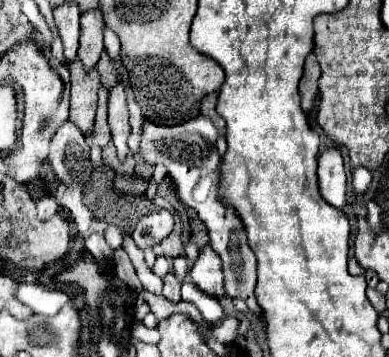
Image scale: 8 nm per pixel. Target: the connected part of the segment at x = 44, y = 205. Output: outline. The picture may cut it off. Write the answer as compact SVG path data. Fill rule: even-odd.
M46 196L36 204L36 210L38 210L38 220L50 220L50 218L56 216L58 204L56 204L56 200L52 196Z

